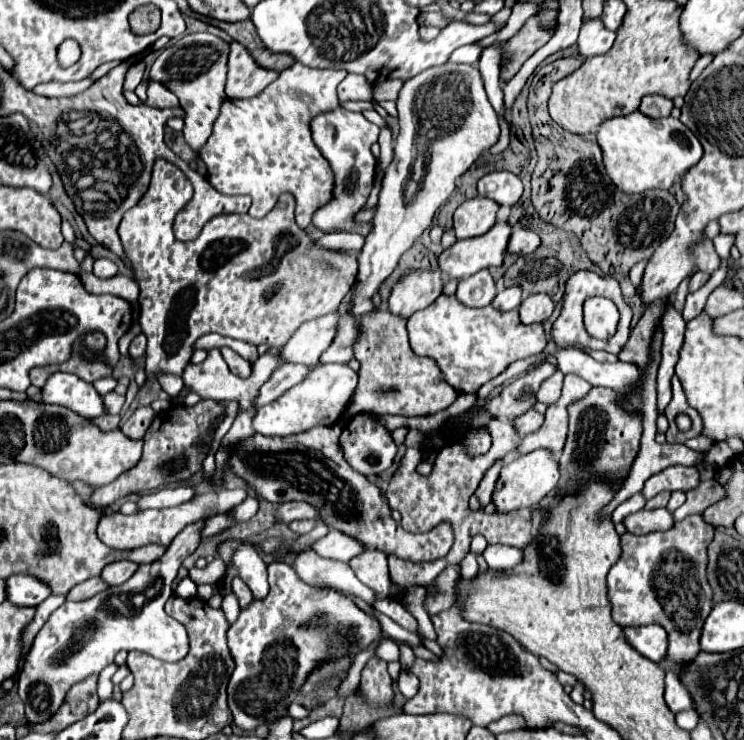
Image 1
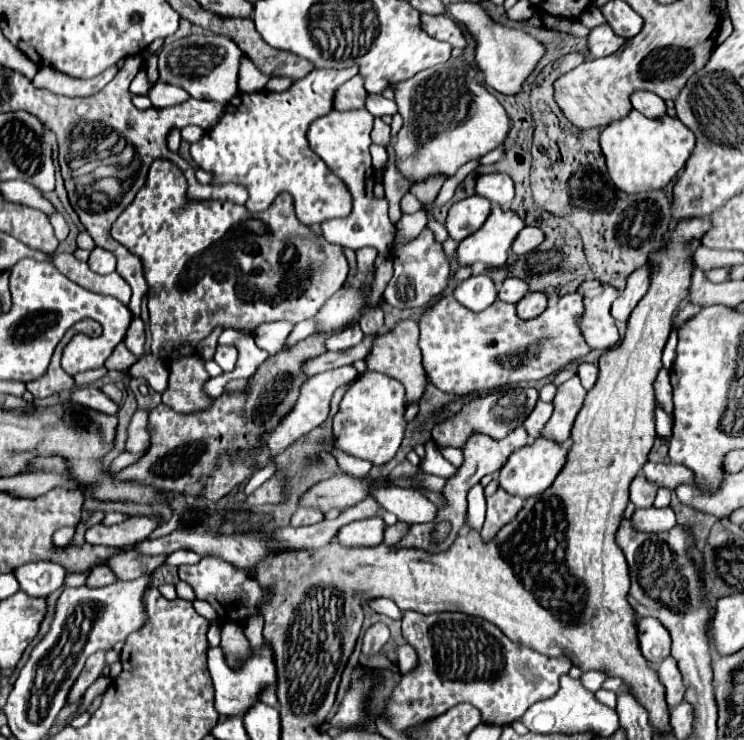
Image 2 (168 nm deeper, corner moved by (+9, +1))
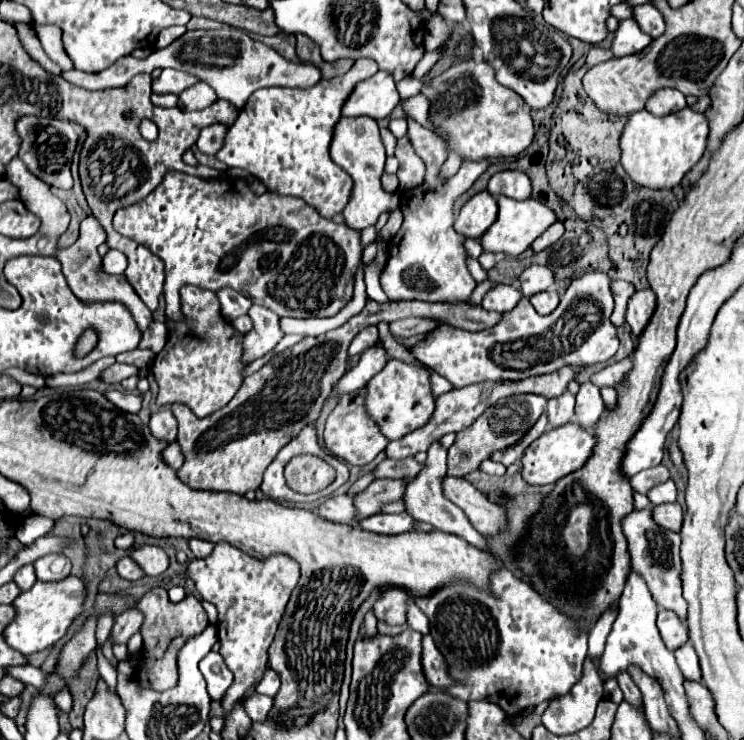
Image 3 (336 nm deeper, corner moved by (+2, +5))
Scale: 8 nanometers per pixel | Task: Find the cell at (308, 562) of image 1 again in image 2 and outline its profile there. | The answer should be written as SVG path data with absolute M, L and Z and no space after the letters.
M377 598L377 600L371 600L369 606L381 614L387 614L389 618L395 618L395 620L401 620L403 618L403 612L397 608L397 604L393 600L387 600L387 598Z

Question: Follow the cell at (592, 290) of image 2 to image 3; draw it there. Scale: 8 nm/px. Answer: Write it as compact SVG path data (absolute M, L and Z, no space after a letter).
M622 280L612 282L612 296L614 296L614 312L612 312L612 324L622 326L624 324L624 312L626 312L626 302L634 294L634 286Z

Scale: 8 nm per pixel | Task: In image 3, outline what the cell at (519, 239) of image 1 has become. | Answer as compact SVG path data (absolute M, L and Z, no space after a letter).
M562 222L552 224L552 228L548 228L546 232L542 232L542 234L532 242L532 252L542 252L542 250L546 250L546 248L552 246L562 234L564 234L564 226L562 226Z

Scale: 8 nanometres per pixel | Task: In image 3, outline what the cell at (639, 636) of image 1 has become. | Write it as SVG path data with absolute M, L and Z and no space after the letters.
M660 610L658 612L658 630L662 634L662 640L664 640L666 648L672 650L672 652L688 642L688 630L678 620L678 616L670 610Z

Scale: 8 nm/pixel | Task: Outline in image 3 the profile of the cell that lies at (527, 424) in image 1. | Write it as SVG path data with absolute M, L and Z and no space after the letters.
M564 392L560 398L548 400L546 416L548 416L548 424L552 428L572 422L574 420L574 396L570 392Z

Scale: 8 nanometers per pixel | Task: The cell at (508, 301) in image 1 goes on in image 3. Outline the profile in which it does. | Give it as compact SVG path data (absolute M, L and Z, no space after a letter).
M530 266L520 274L520 292L530 298L538 292L548 290L554 284L554 276L552 270L546 266Z

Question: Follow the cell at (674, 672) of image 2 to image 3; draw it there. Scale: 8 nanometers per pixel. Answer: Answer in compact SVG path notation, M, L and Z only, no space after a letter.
M684 644L682 648L678 648L674 652L676 656L676 662L678 662L678 668L682 670L684 674L684 680L692 680L692 682L702 682L702 676L700 676L700 666L698 666L698 660L696 660L696 652L692 648L692 644Z

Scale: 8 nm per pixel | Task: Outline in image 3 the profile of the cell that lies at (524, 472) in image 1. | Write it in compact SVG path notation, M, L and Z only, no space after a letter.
M574 422L564 424L560 428L546 430L538 440L534 440L526 448L526 452L522 456L522 478L524 478L524 482L532 484L532 486L554 484L562 476L566 476L566 474L582 468L584 462L588 460L588 456L592 454L594 444L596 444L594 434L588 432L588 430L584 430L584 428L580 428Z

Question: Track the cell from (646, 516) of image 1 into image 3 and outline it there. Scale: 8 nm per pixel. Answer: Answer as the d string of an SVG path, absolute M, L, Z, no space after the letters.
M678 502L672 504L660 504L652 508L652 518L658 526L672 530L672 532L680 532L680 524L682 524L682 508Z

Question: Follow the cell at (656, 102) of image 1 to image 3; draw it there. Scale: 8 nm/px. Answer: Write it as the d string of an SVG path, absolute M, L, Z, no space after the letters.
M660 88L652 94L652 98L648 98L646 102L646 110L654 116L666 116L672 112L678 112L686 106L686 98L682 92L678 90L670 90L670 88Z

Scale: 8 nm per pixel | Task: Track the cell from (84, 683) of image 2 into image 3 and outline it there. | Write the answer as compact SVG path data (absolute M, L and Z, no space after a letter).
M128 610L120 618L116 618L112 630L110 630L110 644L126 644L132 634L140 630L142 614L140 610Z

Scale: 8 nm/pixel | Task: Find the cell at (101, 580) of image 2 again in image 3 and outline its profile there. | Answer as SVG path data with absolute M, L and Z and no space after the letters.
M128 556L122 558L122 560L118 560L116 572L118 572L122 578L126 578L126 580L138 580L138 578L144 576L144 572L138 568L138 564L136 564L132 558L128 558Z

